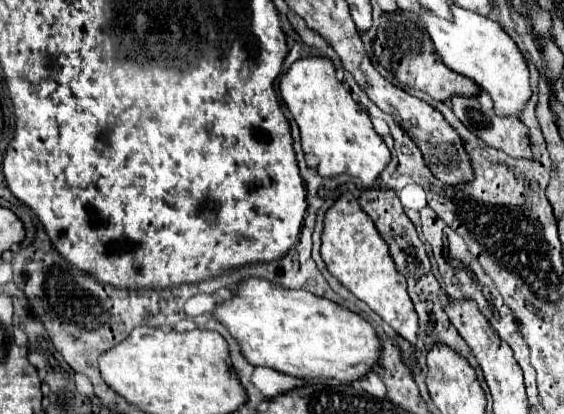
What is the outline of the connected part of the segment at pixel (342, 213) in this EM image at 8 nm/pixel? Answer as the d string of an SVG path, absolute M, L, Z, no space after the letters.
M346 192L342 194L326 212L324 216L324 230L322 230L322 246L320 246L322 260L326 262L330 274L346 286L352 294L356 294L362 302L366 302L376 314L384 318L400 336L408 342L416 344L418 334L418 316L414 312L412 300L406 292L406 280L396 270L396 264L388 252L386 242L378 234L370 216L360 208L358 200Z

